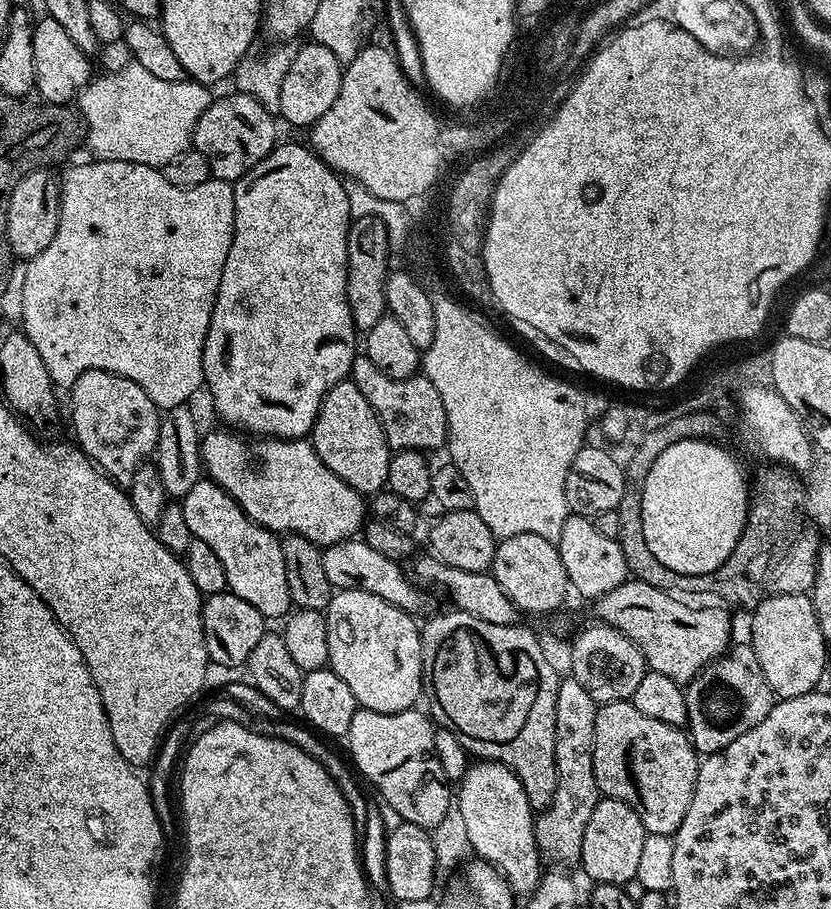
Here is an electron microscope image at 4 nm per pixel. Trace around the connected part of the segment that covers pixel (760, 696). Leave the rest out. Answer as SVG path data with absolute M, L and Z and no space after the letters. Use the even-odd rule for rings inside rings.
M747 643L735 648L736 645L719 660L705 666L684 693L688 711L686 735L697 753L717 752L730 746L746 730L754 730L772 709L774 693L766 682L766 674L762 674L762 666L758 666L754 650Z

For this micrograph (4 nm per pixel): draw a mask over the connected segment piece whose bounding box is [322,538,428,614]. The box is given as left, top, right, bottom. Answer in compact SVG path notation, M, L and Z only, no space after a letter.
M362 538L327 545L322 551L322 567L326 569L326 578L330 578L333 589L366 590L366 594L378 594L378 598L409 614L424 612L428 608L428 596L422 589L412 585L413 577L408 577L397 561L378 554L378 550L374 550Z

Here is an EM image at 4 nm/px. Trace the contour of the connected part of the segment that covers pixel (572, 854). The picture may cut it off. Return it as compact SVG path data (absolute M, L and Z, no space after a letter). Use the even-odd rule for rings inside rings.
M571 678L561 679L558 686L558 702L554 706L554 766L556 789L554 802L535 817L536 846L539 855L552 866L575 865L582 854L582 834L586 834L586 822L594 814L594 806L602 798L594 778L594 718L597 702L586 694L582 682Z

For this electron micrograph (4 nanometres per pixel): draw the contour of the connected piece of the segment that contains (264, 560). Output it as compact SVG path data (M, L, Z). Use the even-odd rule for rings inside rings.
M202 478L182 498L182 514L190 526L193 540L206 542L226 569L227 591L233 592L242 602L250 602L265 618L284 618L293 611L292 595L286 574L286 558L282 558L281 537L254 522L238 506L238 502L213 480Z

